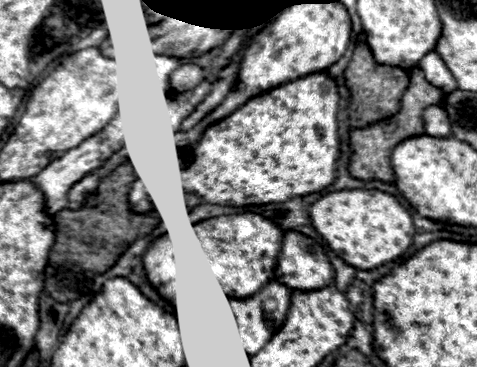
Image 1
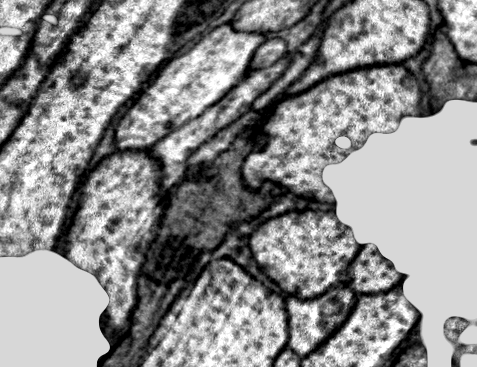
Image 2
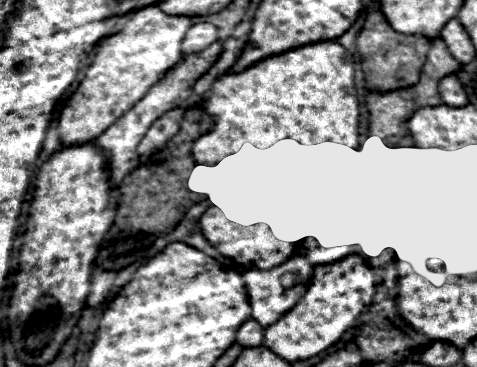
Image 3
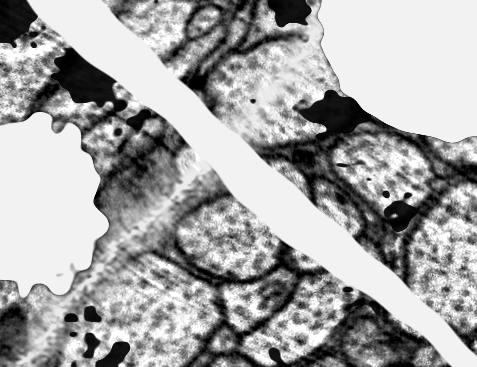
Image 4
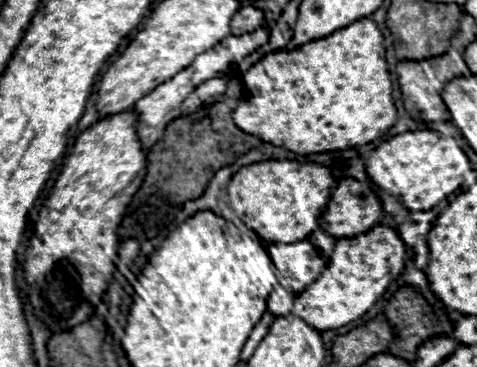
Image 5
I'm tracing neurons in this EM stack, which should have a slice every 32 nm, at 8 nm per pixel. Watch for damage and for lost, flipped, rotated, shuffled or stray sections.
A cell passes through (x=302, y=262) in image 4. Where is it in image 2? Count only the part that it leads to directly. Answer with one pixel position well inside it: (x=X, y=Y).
(x=377, y=271)

